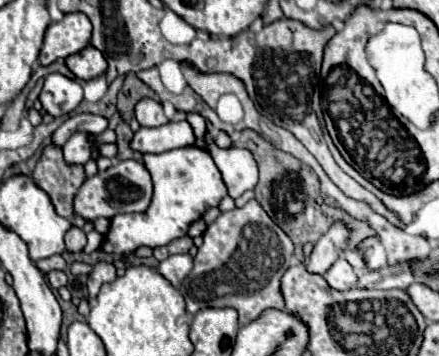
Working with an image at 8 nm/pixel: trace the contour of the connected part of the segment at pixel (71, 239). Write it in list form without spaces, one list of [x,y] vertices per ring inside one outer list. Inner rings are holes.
[[[71,227],[67,233],[65,233],[65,245],[67,245],[67,251],[71,253],[79,253],[87,243],[87,237],[85,237],[85,231],[79,229],[79,227]]]

